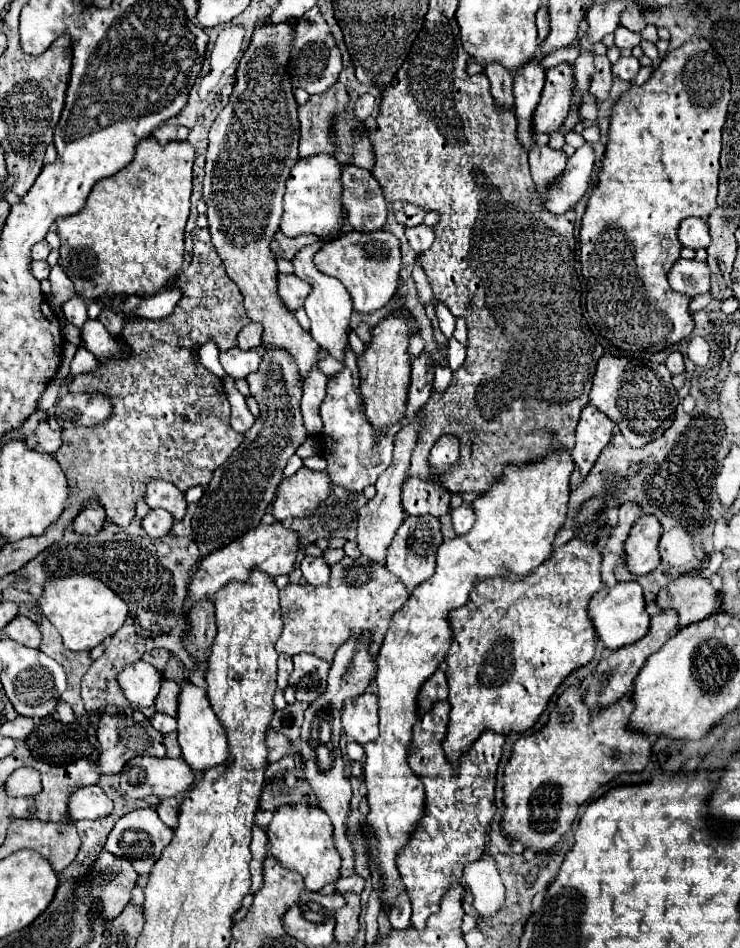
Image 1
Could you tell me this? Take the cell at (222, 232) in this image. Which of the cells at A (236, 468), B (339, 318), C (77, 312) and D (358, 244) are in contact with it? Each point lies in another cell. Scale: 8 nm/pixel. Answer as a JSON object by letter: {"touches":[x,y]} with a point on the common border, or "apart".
{"A":{"touches":[291,359]},"B":{"touches":[314,339]},"C":"apart","D":"apart"}

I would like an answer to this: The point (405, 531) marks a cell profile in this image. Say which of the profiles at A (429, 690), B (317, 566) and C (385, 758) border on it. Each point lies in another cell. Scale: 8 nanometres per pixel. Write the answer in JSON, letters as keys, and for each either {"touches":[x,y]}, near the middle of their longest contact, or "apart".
{"A":"apart","B":"apart","C":{"touches":[434,569]}}

